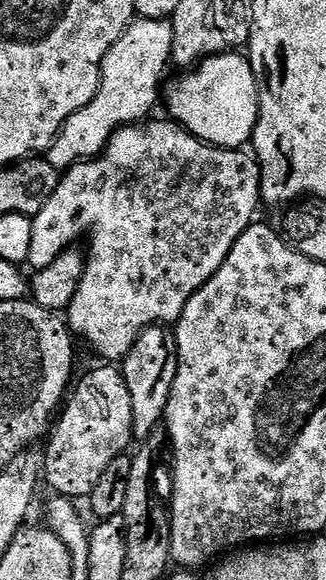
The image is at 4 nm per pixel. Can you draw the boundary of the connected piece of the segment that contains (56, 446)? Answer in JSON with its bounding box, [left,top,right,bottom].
[44,364,135,500]

